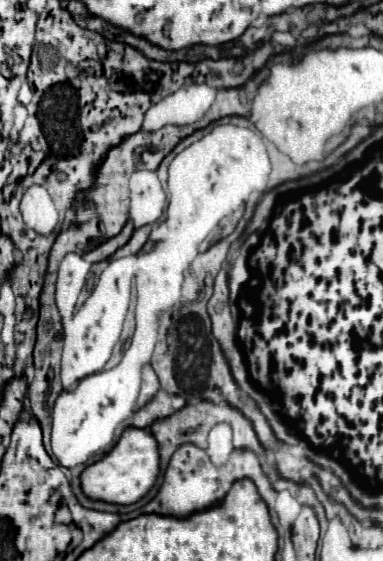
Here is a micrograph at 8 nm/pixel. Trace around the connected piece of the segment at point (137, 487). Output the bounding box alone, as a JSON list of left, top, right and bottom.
[80,427,160,505]

